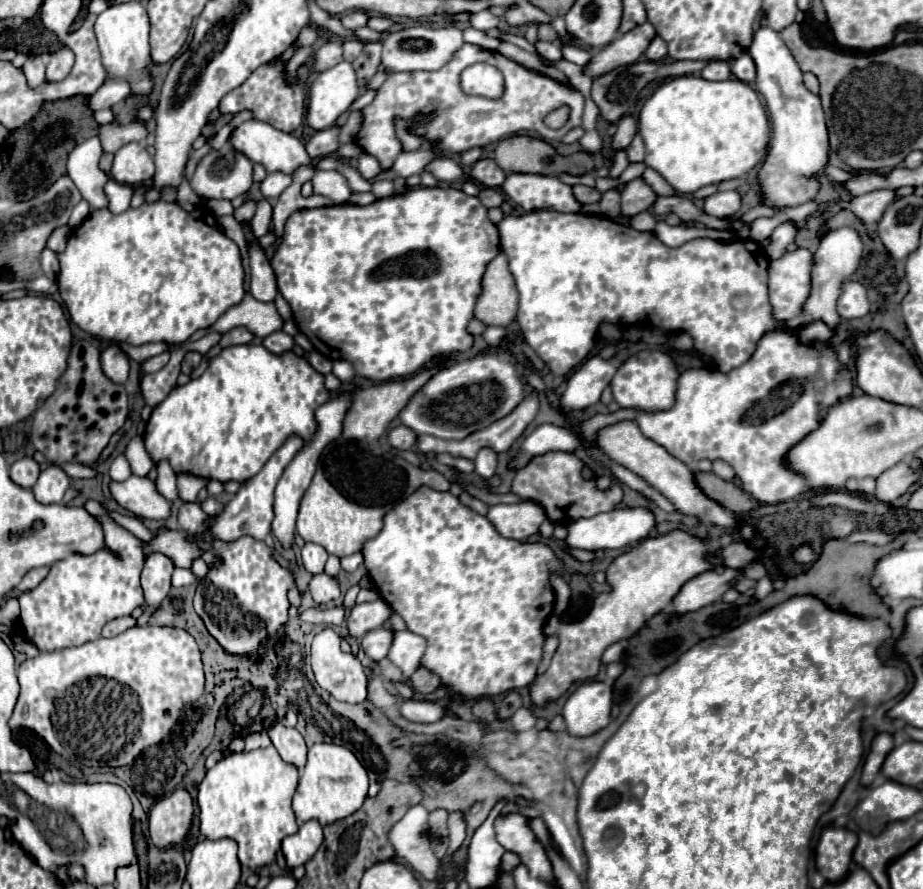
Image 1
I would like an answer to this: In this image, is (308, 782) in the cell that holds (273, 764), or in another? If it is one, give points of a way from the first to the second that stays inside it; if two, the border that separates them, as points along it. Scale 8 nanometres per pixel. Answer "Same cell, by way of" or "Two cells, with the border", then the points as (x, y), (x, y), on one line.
Two cells, with the border (299, 824), (298, 822), (296, 822), (295, 812), (292, 808), (292, 800), (299, 782), (301, 771)

